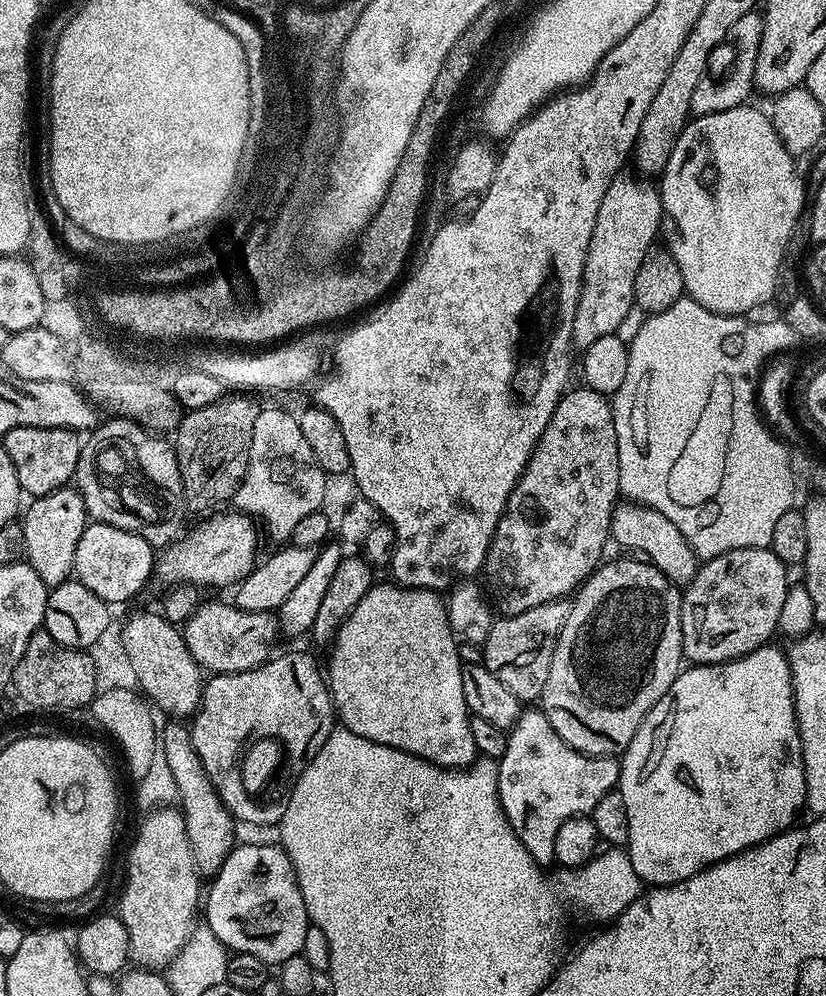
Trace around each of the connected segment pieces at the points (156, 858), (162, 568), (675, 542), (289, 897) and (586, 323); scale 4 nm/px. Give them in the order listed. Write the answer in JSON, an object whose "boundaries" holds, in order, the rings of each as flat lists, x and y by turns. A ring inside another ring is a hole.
{"boundaries":[[[176,806,149,811,128,852,128,885,120,896,118,915,128,928,131,959,140,966,167,965,192,933,196,907,202,904,202,877,190,854,184,814]],[[220,510,204,518,209,520,202,521,197,528,189,527,159,553,154,564,157,581,160,579,164,584,197,584,200,588,231,589,251,574,258,563,257,521,243,510,224,511,228,510]],[[635,502,617,503,612,510,610,536,615,543,617,540,622,547,629,548,632,551,629,553,639,554,677,586,687,586,695,578,698,569,696,552,686,542,678,526,674,526,674,522,666,518,666,514,658,514,658,510]],[[275,843,242,844,233,847,211,881,212,889,207,889,206,927,214,930,224,947,233,953,254,954,266,965,279,966,301,955,302,942,306,942,310,921,302,890,283,847]],[[621,174,610,182,606,194,602,194,602,206,594,218,594,234,590,234,590,246,586,249,586,262,577,300,572,343,583,350,598,338,616,335,618,326,634,306,634,278,638,266,658,240,664,211,659,191,646,184,631,180]]]}

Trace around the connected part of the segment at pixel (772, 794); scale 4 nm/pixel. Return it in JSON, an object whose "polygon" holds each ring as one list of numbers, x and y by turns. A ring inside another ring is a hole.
{"polygon":[[761,646,754,649,744,656,740,656,734,660,728,660,720,664,697,664,695,666,688,666,681,671,678,678,674,678,674,686,670,686,670,690,666,690,666,694,662,694,662,698,650,710,650,714,646,714,646,718,638,726,638,730,634,734,634,738,630,742,630,746,622,754,620,760,620,782,618,791,622,794,622,799,626,802,626,818,630,818,630,834,628,835,628,843,626,851,630,862,634,866,634,874,638,874,638,878,648,886,663,886,665,884,677,884,686,878,690,878,694,874,698,874,704,868,708,868,712,864,717,864,720,860,730,858,734,854,738,854,747,848,755,848,757,844,764,840,769,840,772,836,777,836,793,827,796,815,799,814,800,808,805,807,806,801,804,795,806,794,806,782,804,781,804,759,802,758,802,746,800,745,800,731,796,725,796,703,792,697,792,672,789,670,788,657,783,651,780,652,776,648,768,648,770,646]]}

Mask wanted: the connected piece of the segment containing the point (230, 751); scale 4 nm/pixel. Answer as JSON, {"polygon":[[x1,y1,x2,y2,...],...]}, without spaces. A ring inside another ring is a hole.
{"polygon":[[284,652,281,656,275,656,245,672,213,675,209,679,212,681,204,684,200,706,190,724,192,741,198,750,198,758,202,758,202,766,206,766,206,774,210,774,210,782,214,782,222,802,233,817,240,822,245,820,248,824,279,825,286,814,288,795,292,793,292,785,296,782,295,771,268,772,264,765,268,760,268,740,277,740,289,766,299,770,311,762,314,754,318,754,326,738,334,731,332,694,328,691,321,661,319,664,308,652]]}

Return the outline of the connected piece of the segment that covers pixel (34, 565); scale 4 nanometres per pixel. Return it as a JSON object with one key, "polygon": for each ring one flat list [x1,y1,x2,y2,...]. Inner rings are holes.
{"polygon":[[72,486,59,488,49,496,35,497,31,503,22,512,26,563,49,589,53,589,59,584,65,584,73,575,74,550,78,550,78,538,82,538,90,517,79,492]]}

